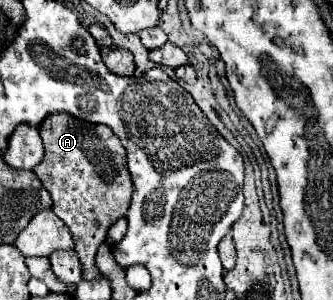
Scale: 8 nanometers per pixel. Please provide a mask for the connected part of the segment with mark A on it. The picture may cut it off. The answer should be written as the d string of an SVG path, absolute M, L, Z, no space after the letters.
M55 112L41 122L45 158L33 168L53 200L53 212L69 226L75 238L75 252L81 262L83 280L99 280L103 274L95 266L97 248L105 242L109 228L125 216L133 194L127 170L127 152L111 128L77 120L65 112Z

